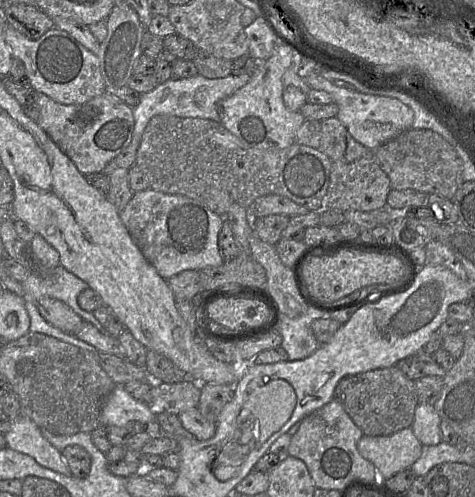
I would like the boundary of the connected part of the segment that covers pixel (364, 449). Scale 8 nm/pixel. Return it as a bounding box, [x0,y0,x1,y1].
[357,427,422,480]

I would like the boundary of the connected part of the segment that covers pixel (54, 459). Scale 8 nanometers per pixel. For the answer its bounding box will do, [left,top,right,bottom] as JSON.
[4,415,71,475]

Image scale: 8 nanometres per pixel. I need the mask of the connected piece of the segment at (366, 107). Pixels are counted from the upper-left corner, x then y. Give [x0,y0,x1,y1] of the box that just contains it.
[302,75,413,151]

